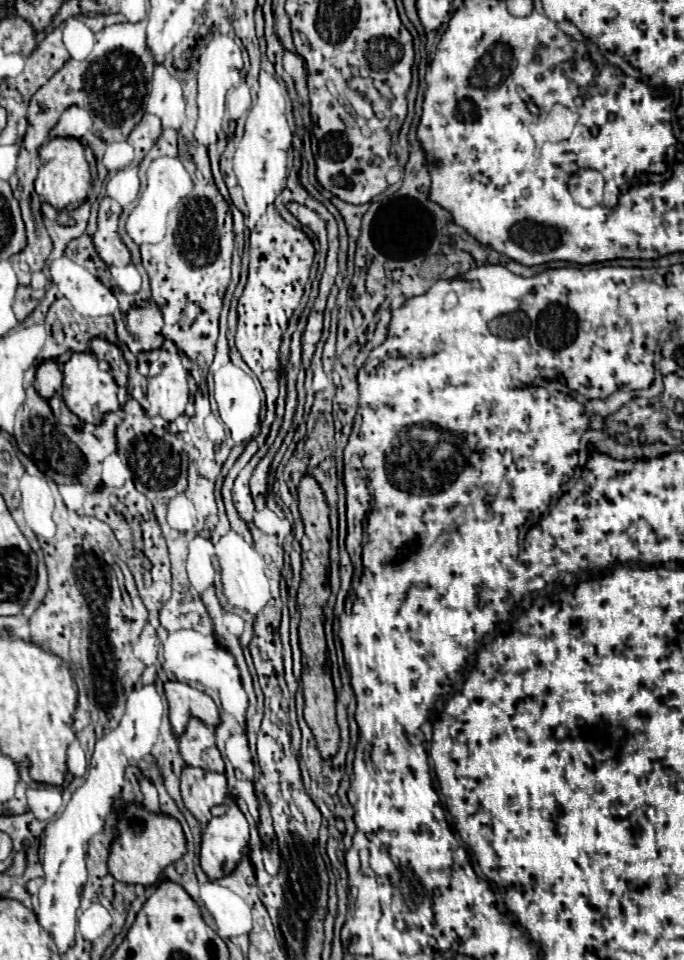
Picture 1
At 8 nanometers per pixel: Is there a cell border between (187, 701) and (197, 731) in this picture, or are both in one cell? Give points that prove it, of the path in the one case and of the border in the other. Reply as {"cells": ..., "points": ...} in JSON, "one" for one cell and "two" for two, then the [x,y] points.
{"cells":"two","points":[[177,738],[180,738],[186,732],[189,720],[194,717],[200,719],[209,728],[214,728]]}

